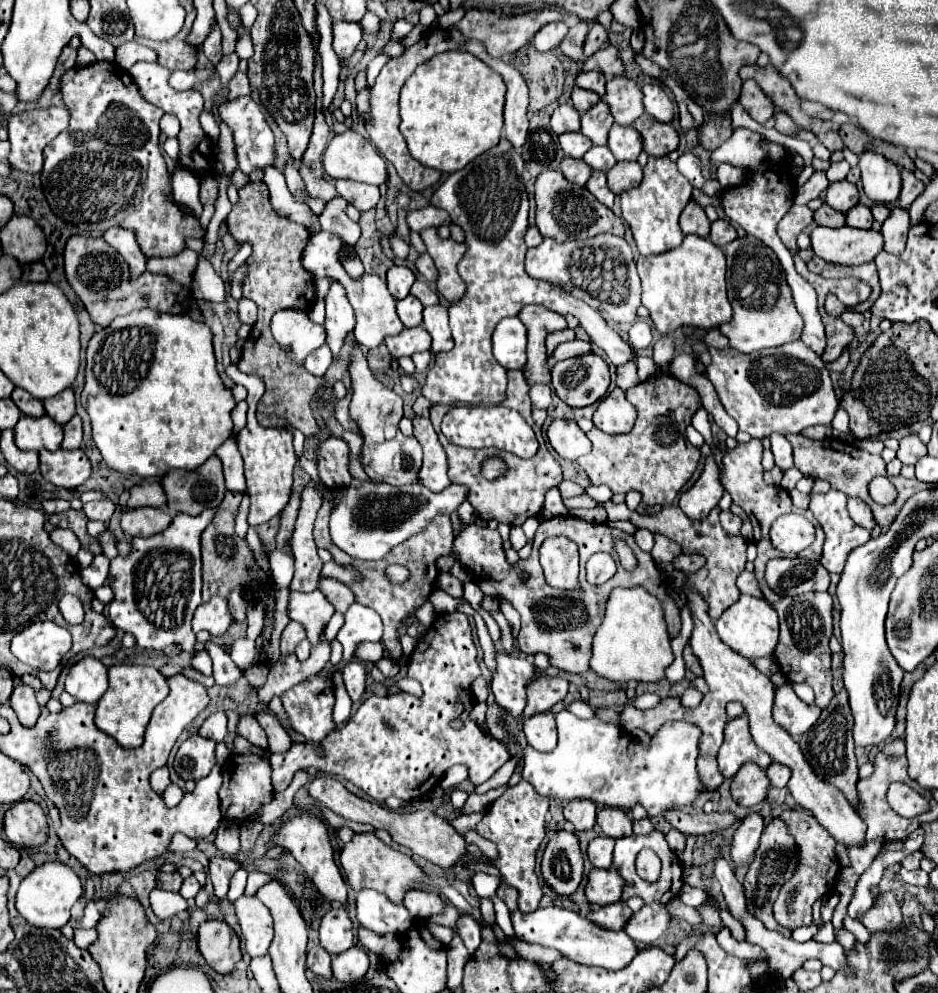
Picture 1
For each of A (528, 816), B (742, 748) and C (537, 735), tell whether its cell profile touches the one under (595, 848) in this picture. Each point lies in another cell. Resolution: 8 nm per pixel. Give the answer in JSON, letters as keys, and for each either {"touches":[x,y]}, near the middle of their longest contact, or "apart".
{"A":"apart","B":"apart","C":"apart"}

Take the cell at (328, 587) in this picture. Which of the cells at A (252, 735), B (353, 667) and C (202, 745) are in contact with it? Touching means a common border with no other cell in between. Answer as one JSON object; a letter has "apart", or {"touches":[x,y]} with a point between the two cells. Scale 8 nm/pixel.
{"A":"apart","B":"apart","C":"apart"}

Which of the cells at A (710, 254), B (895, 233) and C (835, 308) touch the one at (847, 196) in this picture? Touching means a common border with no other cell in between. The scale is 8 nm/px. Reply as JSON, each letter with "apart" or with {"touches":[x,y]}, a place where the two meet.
{"A":"apart","B":"apart","C":"apart"}

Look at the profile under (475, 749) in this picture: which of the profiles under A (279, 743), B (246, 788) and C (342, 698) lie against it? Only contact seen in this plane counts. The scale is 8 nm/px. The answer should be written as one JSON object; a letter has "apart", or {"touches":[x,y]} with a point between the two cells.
{"A":{"touches":[282,752]},"B":{"touches":[271,775]},"C":{"touches":[346,722]}}

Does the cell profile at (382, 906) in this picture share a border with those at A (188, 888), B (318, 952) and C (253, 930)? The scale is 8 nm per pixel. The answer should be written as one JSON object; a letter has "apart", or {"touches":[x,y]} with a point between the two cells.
{"A":"apart","B":"apart","C":"apart"}

